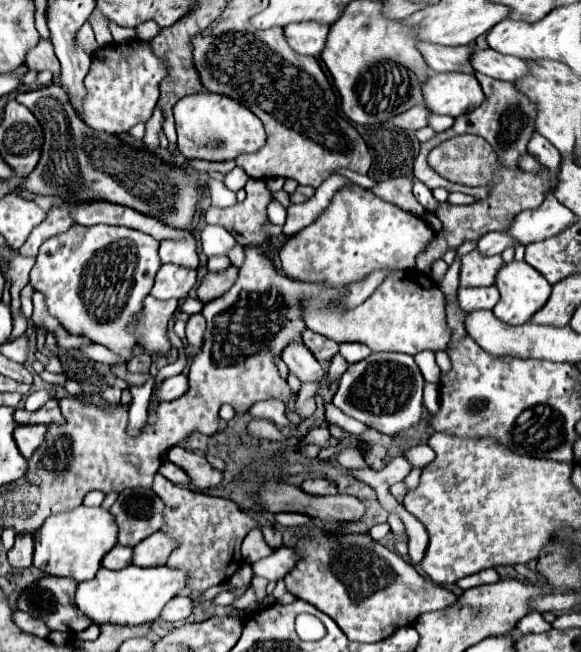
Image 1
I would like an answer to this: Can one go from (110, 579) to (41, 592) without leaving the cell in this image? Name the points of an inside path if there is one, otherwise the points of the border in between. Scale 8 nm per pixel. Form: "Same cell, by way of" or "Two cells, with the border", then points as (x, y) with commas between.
Two cells, with the border (78, 583), (76, 598), (74, 599), (74, 601), (76, 601), (80, 613), (83, 613), (86, 617), (89, 617), (90, 621), (95, 621), (96, 625)

